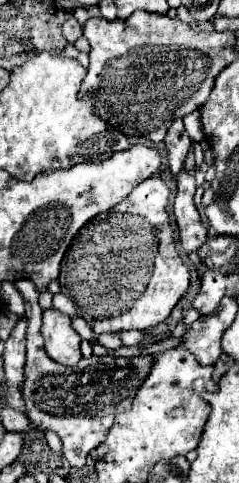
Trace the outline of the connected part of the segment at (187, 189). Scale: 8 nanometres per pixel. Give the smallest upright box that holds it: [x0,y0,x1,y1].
[174,169,206,255]

